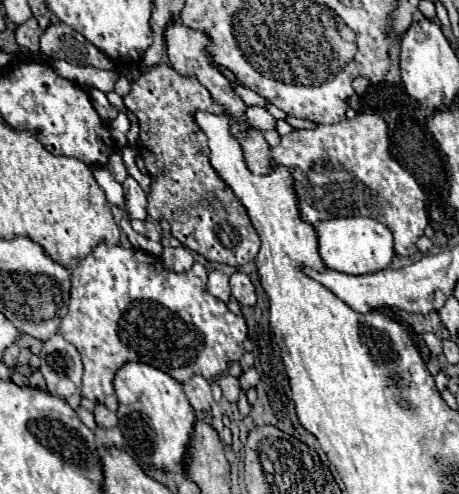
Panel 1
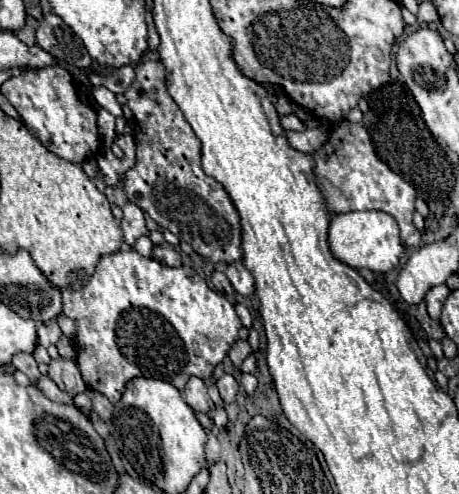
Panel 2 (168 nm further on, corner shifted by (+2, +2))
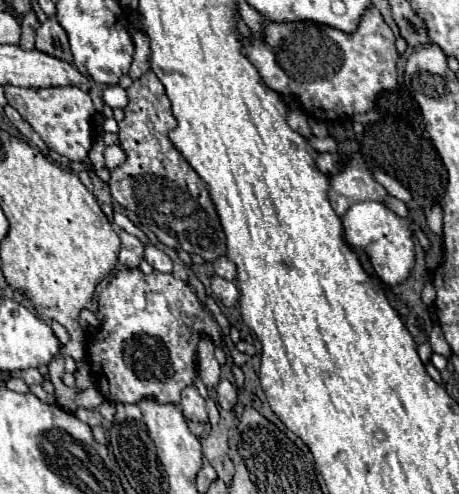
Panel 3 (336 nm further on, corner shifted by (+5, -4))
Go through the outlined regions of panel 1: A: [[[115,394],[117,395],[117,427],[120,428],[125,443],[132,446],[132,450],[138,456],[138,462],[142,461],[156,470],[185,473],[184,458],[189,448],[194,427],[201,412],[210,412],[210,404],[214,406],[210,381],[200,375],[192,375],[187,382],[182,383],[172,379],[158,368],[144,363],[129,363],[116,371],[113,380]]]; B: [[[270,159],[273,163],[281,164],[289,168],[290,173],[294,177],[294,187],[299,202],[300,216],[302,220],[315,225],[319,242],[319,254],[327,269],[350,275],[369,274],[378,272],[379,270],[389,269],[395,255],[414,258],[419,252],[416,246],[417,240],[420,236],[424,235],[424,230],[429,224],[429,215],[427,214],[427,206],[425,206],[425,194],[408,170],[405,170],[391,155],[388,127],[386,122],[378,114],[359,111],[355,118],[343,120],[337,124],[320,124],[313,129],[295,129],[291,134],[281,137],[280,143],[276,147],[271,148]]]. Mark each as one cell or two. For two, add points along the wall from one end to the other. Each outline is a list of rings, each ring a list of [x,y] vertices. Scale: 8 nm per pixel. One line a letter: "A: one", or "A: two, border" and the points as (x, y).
A: two, border (183, 385), (183, 392), (198, 415)
B: two, border (314, 224), (329, 217), (373, 217), (381, 221), (391, 231), (392, 247), (395, 254)

